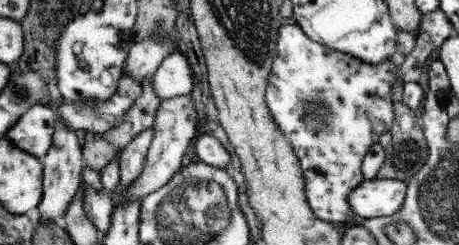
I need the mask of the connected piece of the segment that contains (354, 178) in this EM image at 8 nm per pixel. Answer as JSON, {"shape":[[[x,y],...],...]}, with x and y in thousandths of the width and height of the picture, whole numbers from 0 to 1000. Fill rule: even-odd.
{"shape":[[[630,86],[612,110],[612,135],[606,147],[606,233],[603,245],[597,249],[595,286],[597,298],[586,298],[588,429],[597,429],[597,461],[606,461],[606,494],[597,486],[597,498],[601,498],[606,522],[623,547],[627,576],[636,588],[636,604],[641,604],[641,624],[649,637],[649,657],[656,661],[658,706],[662,706],[664,718],[664,788],[671,796],[673,833],[682,845],[682,861],[691,886],[706,902],[745,906],[767,894],[773,878],[767,841],[758,833],[758,796],[795,735],[789,706],[789,645],[797,641],[802,612],[806,612],[806,596],[813,596],[824,580],[832,543],[841,543],[854,527],[854,506],[858,502],[861,461],[852,400],[854,355],[865,331],[869,273],[865,273],[854,245],[841,245],[819,265],[810,265],[771,229],[710,192],[708,184],[702,184],[699,171],[684,167],[682,155],[675,155],[656,106]]]}

